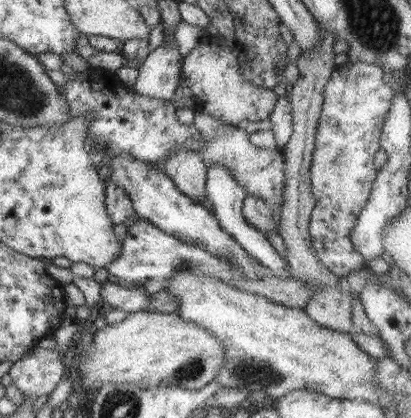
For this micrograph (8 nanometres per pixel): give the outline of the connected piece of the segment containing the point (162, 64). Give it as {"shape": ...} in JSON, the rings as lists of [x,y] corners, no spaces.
{"shape":[[[178,41],[174,44],[164,42],[145,57],[144,62],[136,70],[137,81],[130,87],[150,98],[172,101],[175,90],[182,79],[182,56],[179,53]]]}

